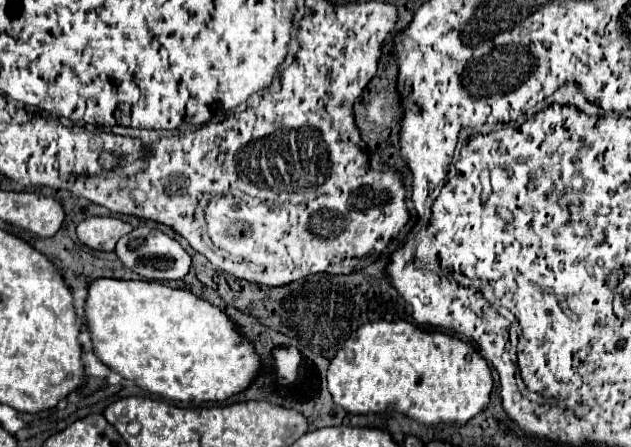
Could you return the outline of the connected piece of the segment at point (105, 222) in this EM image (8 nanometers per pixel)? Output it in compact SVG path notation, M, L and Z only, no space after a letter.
M90 217L78 225L78 239L90 249L114 251L116 241L130 233L134 227L114 217Z

